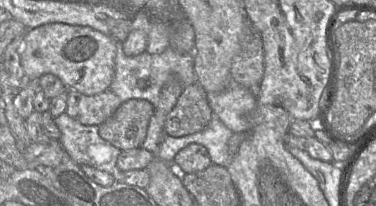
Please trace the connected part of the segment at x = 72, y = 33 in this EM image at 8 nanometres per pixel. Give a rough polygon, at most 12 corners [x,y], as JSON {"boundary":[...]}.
{"boundary":[[88,26],[26,31],[26,79],[50,73],[96,95],[113,81],[113,38]]}

